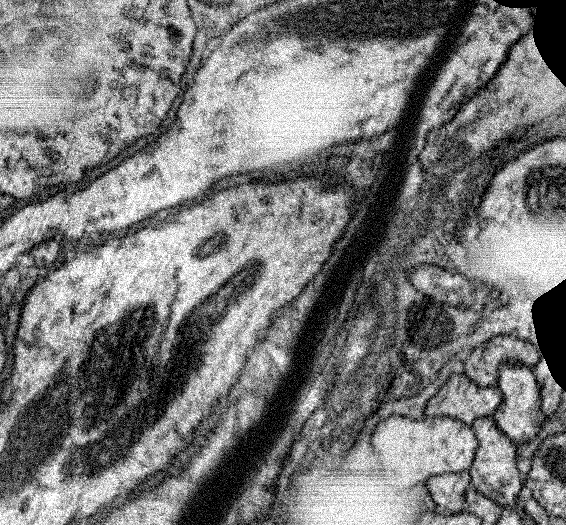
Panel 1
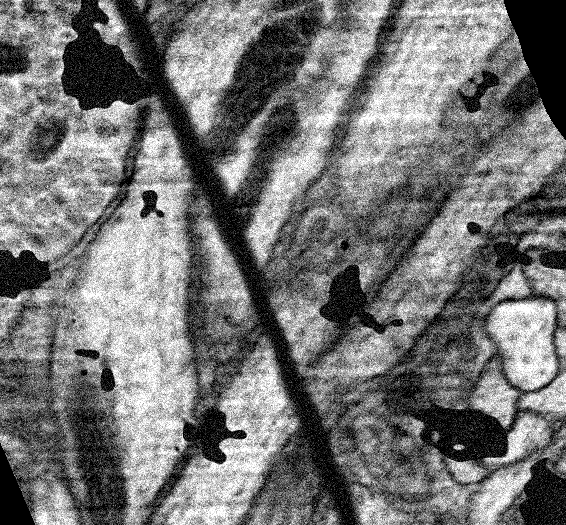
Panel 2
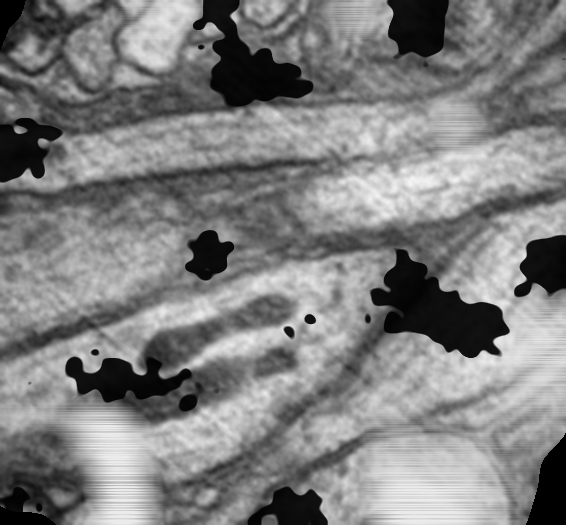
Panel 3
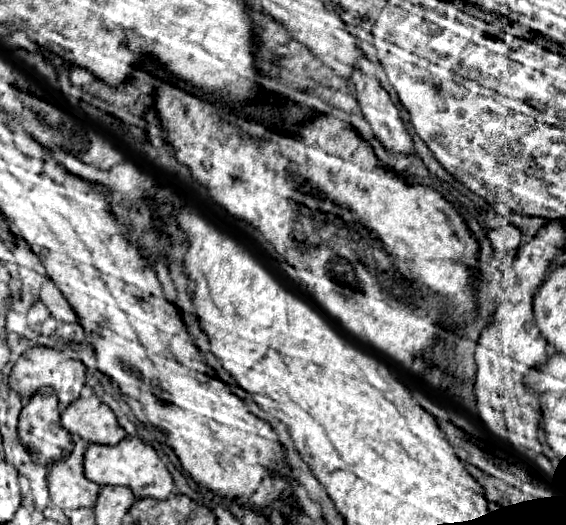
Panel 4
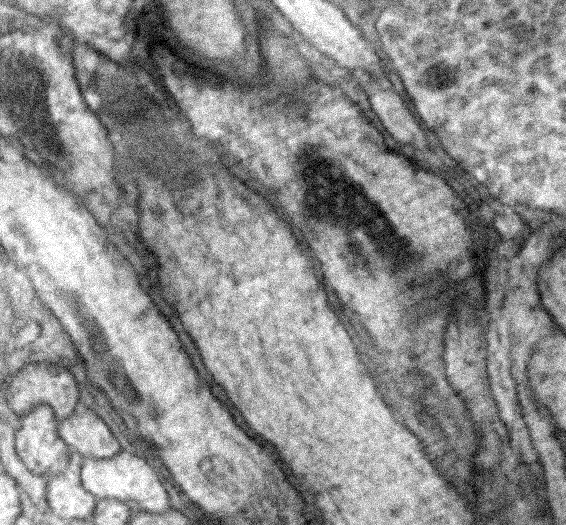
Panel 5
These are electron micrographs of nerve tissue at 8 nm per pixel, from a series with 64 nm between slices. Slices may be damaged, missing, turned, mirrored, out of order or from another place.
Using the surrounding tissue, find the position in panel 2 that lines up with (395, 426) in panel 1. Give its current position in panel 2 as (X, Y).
(494, 328)

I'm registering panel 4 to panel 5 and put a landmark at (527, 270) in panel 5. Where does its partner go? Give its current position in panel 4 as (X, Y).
(520, 283)

